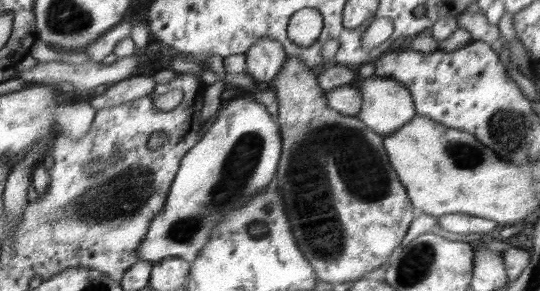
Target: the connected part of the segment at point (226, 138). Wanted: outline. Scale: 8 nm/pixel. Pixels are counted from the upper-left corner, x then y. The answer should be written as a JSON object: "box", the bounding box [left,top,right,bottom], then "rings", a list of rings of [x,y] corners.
{"box":[137,91,284,263],"rings":[[[243,91],[224,102],[224,108],[219,111],[215,123],[206,135],[202,136],[201,142],[182,158],[181,167],[170,188],[165,208],[149,226],[149,231],[137,251],[138,259],[152,263],[160,262],[164,258],[195,261],[212,237],[213,230],[217,229],[219,223],[225,221],[227,215],[240,210],[244,203],[248,203],[265,187],[272,187],[268,183],[274,181],[283,146],[284,136],[282,136],[280,124],[268,113],[265,105],[253,100],[251,96],[243,97]]]}

